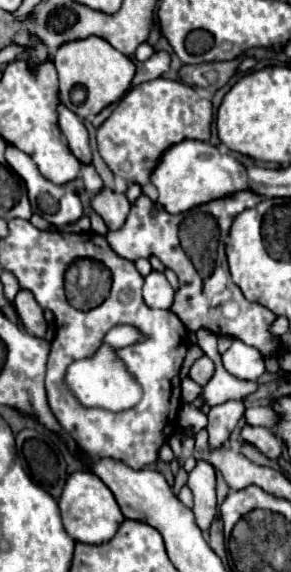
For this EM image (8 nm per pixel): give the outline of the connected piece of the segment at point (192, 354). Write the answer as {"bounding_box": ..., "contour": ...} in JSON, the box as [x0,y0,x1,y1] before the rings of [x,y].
{"bounding_box":[179,344,204,379],"contour":[[[195,344],[189,347],[179,373],[180,379],[183,379],[188,375],[190,367],[193,365],[196,359],[202,357],[202,355],[204,355],[204,353],[198,345]]]}

